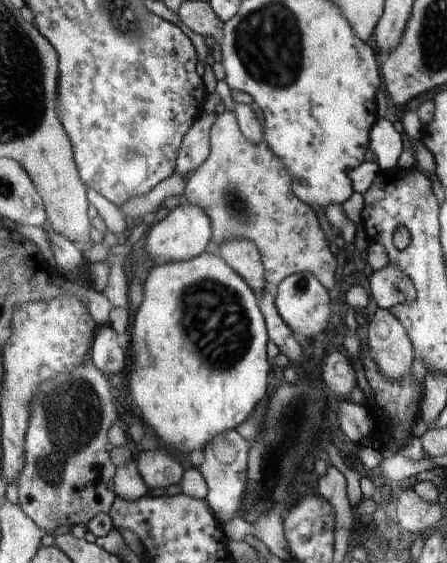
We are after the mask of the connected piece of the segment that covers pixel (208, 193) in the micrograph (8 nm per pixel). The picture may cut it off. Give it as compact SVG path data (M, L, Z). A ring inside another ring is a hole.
M225 110L224 113L216 114L215 123L210 131L209 157L201 163L201 167L197 167L187 176L182 201L189 205L197 205L209 217L212 223L210 251L217 253L217 246L231 239L241 238L253 241L261 255L268 287L274 289L289 275L297 272L316 275L329 291L335 287L337 261L329 249L329 243L323 237L323 231L317 215L313 213L313 207L293 195L293 179L285 169L285 165L281 163L281 159L269 149L265 141L265 133L259 143L251 143L249 139L245 139L234 111Z

